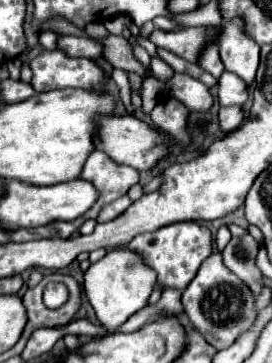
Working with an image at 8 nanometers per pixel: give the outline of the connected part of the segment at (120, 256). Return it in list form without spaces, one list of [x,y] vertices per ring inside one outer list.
[[[122,246],[118,250],[108,250],[106,256],[84,272],[84,292],[96,310],[96,316],[102,326],[108,330],[118,328],[132,314],[142,310],[148,304],[148,298],[156,286],[156,272],[144,264],[138,252],[130,252],[130,248]]]

